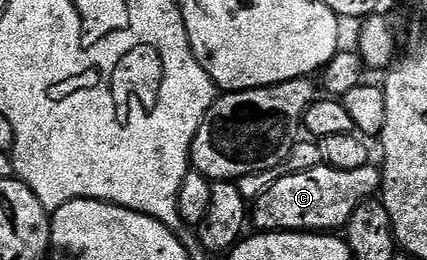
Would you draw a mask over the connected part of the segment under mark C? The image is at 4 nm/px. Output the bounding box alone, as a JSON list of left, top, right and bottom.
[249,164,381,234]

